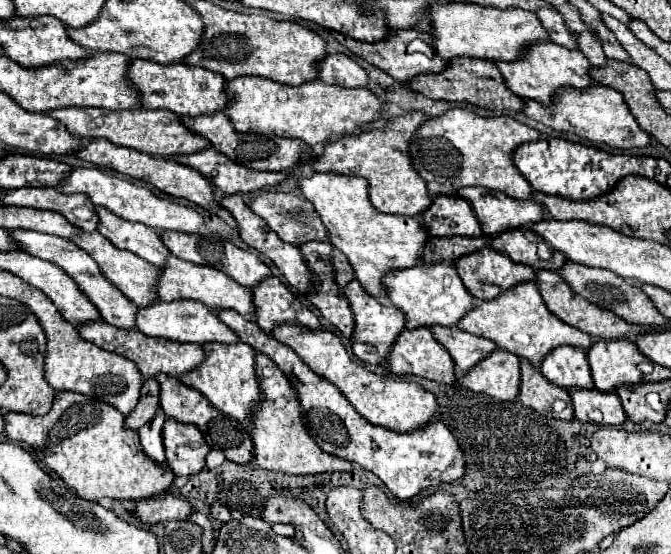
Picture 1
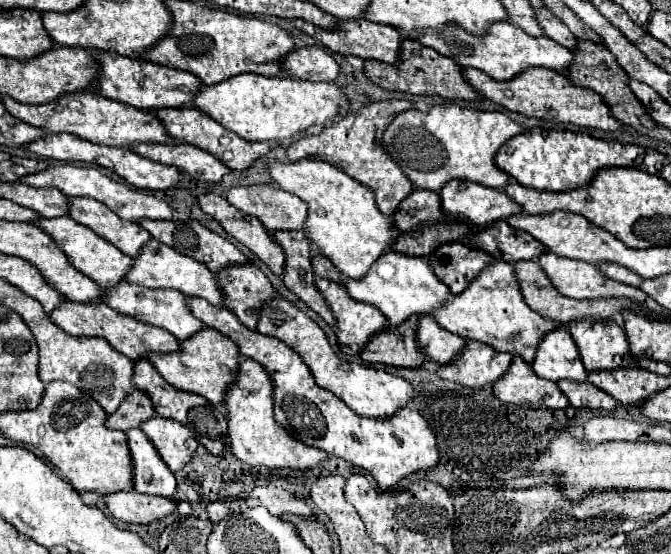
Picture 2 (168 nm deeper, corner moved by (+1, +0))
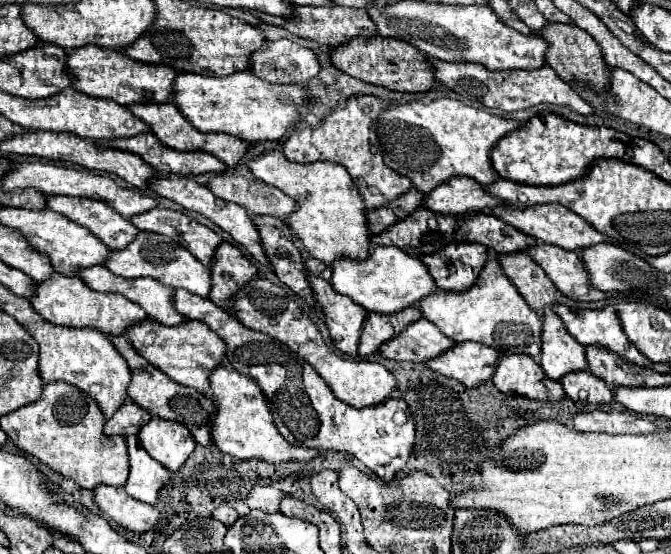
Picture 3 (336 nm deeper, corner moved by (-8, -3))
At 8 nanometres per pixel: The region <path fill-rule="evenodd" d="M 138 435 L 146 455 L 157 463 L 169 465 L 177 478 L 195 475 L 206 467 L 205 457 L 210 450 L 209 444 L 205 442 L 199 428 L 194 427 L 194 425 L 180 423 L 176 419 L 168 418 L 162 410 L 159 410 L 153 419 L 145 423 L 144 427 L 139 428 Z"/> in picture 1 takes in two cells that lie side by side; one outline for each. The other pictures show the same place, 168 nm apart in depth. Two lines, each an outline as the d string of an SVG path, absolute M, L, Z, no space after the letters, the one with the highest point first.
M159 410L153 419L150 419L149 422L145 423L144 427L140 427L138 430L143 451L149 458L162 464L166 464L162 431L167 418L162 410Z
M167 418L163 426L163 445L166 464L171 467L177 478L183 478L200 473L205 467L205 457L209 453L209 444L205 442L199 428L187 423L180 423L173 418Z

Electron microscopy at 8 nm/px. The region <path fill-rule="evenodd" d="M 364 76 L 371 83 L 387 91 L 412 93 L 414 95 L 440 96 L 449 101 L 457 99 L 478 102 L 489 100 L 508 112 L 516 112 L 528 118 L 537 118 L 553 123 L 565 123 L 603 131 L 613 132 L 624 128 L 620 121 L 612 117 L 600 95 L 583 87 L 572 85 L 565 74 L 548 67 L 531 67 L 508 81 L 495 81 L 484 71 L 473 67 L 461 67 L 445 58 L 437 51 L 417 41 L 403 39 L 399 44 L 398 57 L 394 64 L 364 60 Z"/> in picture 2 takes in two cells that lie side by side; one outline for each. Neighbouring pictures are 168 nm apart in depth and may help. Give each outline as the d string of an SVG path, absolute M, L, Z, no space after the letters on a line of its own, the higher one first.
M403 39L401 41L398 57L394 64L372 59L364 60L363 73L371 83L387 91L401 91L401 93L422 96L438 95L447 98L449 101L457 99L458 101L478 102L482 100L470 83L465 82L461 66L456 65L452 59L445 58L444 55L440 55L432 48L413 40Z
M461 67L465 82L470 83L482 100L493 101L508 112L516 112L528 118L537 118L553 123L565 123L603 131L613 132L624 128L620 121L612 117L600 95L583 87L572 85L565 74L548 67L531 67L508 81L495 81L484 71L473 67Z

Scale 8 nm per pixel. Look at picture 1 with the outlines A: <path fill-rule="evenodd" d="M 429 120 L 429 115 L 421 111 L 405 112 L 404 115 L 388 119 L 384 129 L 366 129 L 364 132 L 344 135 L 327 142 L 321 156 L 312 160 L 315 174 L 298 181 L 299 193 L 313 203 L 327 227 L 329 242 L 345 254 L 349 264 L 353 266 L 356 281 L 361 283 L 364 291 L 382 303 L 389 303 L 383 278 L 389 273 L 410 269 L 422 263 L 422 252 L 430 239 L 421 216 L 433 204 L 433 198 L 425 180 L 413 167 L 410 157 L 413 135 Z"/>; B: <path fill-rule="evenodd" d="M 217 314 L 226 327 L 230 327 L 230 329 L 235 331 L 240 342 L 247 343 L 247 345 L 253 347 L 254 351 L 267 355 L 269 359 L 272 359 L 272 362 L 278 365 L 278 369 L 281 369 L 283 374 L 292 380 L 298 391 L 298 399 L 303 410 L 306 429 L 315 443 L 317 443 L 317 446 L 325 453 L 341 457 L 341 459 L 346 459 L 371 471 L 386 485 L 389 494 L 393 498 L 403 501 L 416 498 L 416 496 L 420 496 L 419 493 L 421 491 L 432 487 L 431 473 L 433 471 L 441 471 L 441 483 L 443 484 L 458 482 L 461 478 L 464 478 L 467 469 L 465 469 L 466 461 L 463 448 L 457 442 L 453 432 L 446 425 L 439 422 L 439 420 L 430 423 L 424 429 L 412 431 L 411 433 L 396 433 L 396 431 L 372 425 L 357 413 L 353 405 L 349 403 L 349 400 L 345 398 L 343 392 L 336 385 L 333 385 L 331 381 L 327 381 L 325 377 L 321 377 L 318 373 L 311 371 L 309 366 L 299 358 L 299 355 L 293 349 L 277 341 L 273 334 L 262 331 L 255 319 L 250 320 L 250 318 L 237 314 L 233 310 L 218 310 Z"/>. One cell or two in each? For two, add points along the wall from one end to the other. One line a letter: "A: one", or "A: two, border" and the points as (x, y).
A: two, border (315, 172), (361, 176), (367, 182), (368, 198), (378, 210), (420, 218)
B: one

